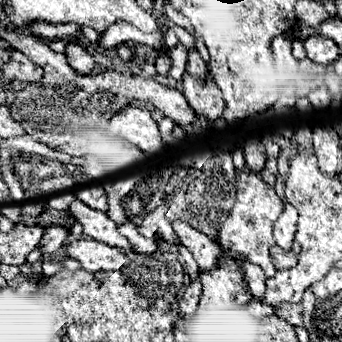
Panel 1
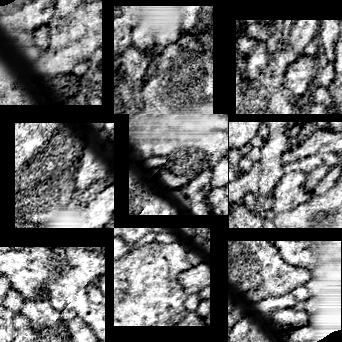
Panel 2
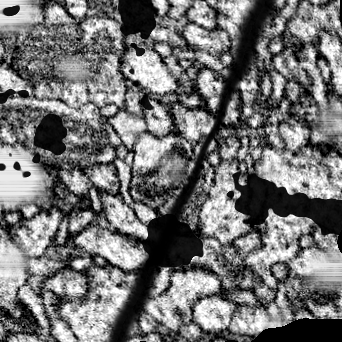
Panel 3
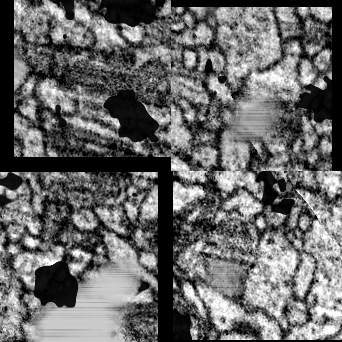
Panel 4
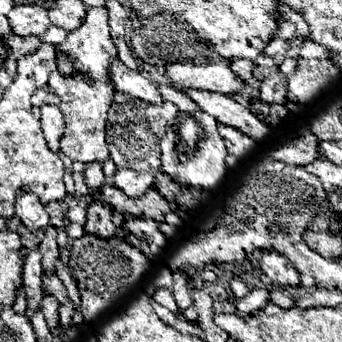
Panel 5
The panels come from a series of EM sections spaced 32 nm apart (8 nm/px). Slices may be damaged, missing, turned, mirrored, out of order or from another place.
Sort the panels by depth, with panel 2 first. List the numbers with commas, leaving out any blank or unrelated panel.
2, 5, 1, 4, 3

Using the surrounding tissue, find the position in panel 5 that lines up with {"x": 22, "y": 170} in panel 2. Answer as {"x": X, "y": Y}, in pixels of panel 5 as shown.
{"x": 179, "y": 14}

